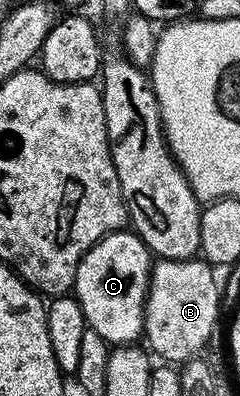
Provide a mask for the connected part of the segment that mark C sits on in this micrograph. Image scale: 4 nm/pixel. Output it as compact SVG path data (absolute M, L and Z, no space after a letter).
M132 230L111 232L82 258L76 271L74 295L82 306L87 327L102 334L109 345L128 346L141 339L153 265L152 253Z

